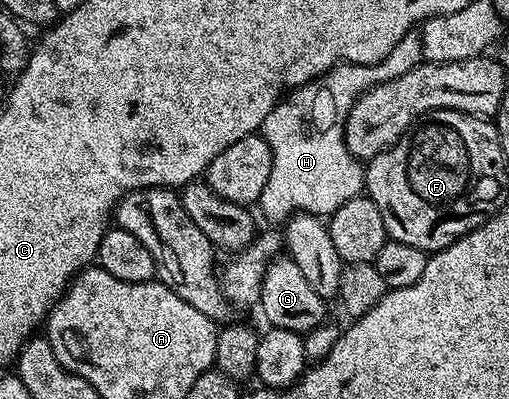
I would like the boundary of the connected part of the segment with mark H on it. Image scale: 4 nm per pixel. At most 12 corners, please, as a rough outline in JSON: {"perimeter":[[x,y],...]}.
{"perimeter":[[404,34],[378,64],[338,64],[264,118],[270,220],[329,218],[363,195],[346,119],[423,63]]}

